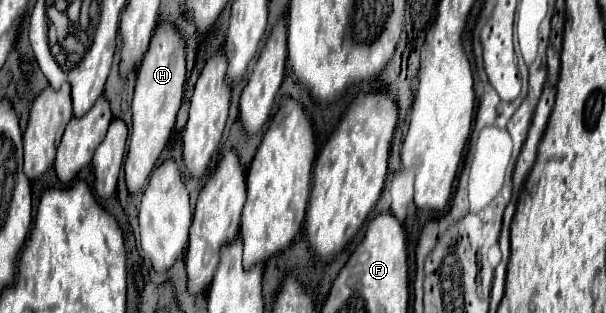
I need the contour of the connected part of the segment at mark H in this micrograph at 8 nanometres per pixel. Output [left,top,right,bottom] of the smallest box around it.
[124,25,186,195]

